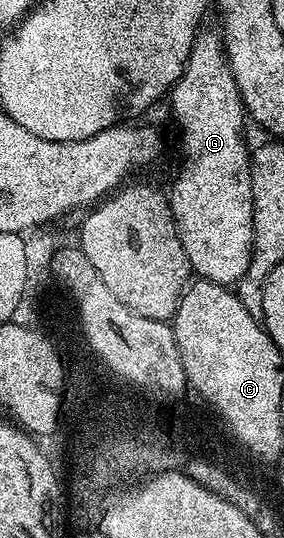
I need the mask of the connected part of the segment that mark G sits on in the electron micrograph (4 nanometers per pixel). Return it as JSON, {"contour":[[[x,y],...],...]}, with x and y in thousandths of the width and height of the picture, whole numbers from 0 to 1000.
{"contour":[[[715,54],[687,67],[680,91],[658,108],[658,119],[644,125],[637,143],[595,171],[599,184],[602,214],[616,219],[620,232],[630,234],[630,258],[644,264],[644,305],[634,307],[630,320],[616,325],[616,342],[606,344],[602,355],[595,353],[595,375],[623,418],[623,433],[637,441],[637,455],[651,463],[651,478],[665,485],[676,506],[697,517],[775,526],[785,533],[813,533],[838,528],[842,520],[863,515],[898,461],[898,398],[891,396],[891,344],[884,342],[891,288],[887,283],[870,283],[870,273],[856,268],[856,221],[863,223],[856,190],[849,188],[849,173],[835,165],[835,151],[799,119],[799,97],[785,93],[785,76],[768,56],[729,58],[729,54]]]}

